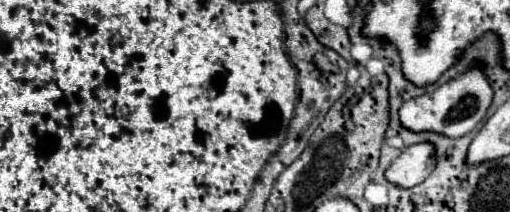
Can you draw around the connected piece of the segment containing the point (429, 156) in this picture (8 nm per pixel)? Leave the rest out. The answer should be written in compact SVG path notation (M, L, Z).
M417 143L407 147L385 171L385 177L389 183L409 189L419 185L435 167L435 153L433 145L429 143Z

